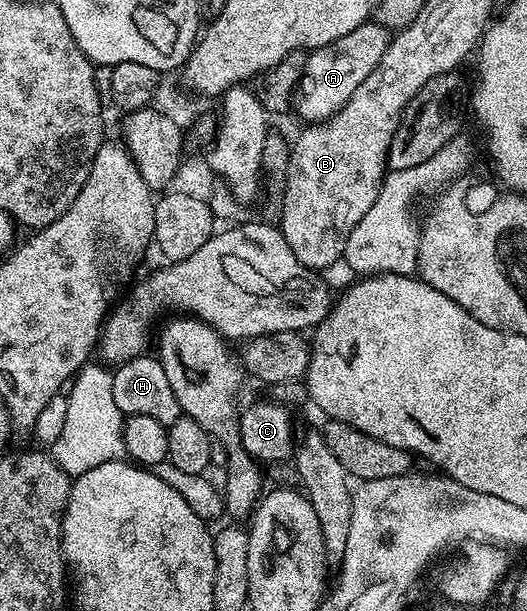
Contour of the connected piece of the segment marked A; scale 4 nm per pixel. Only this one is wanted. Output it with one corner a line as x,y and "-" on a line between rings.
374,20
364,22
354,32
346,32
342,40
334,40
322,48
311,51
304,59
304,70
300,83
296,86
296,96
292,100
292,110
301,118
301,123
315,124
322,116
336,113
354,96
358,84
378,68
378,60
392,42
393,35
382,24

